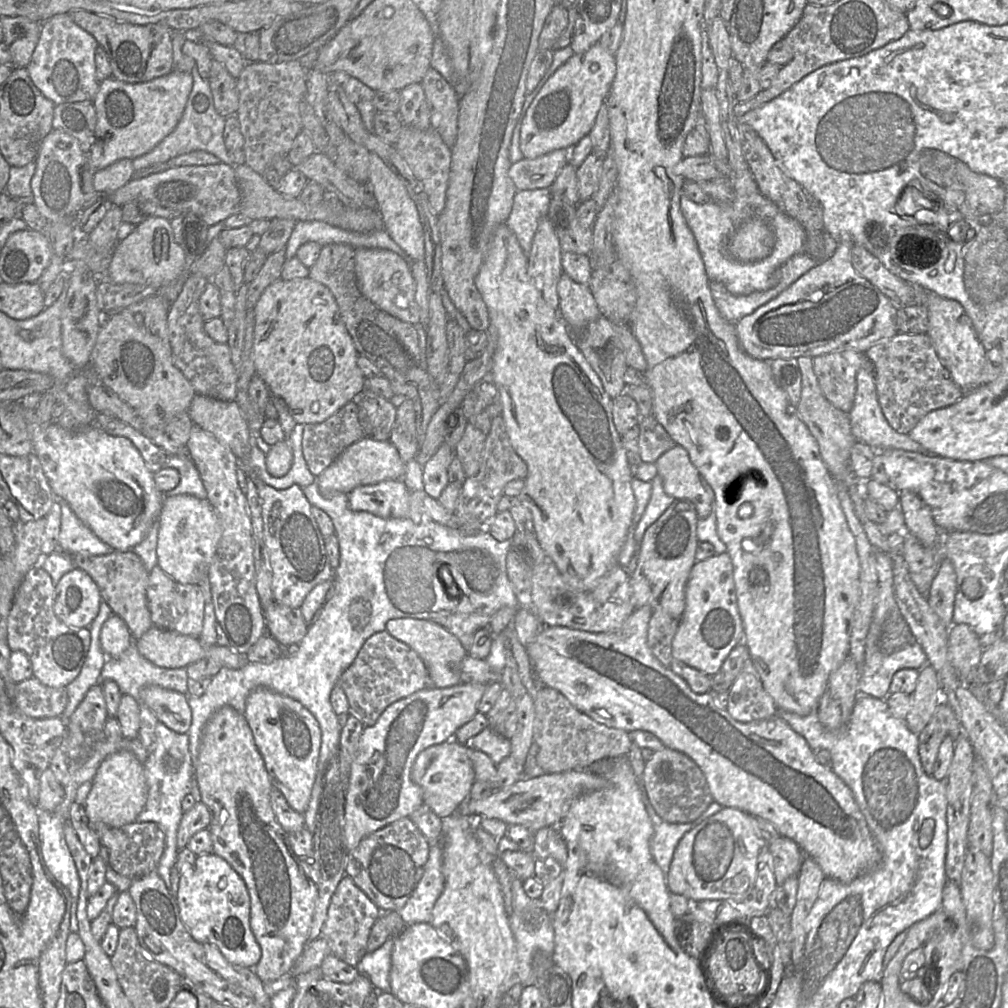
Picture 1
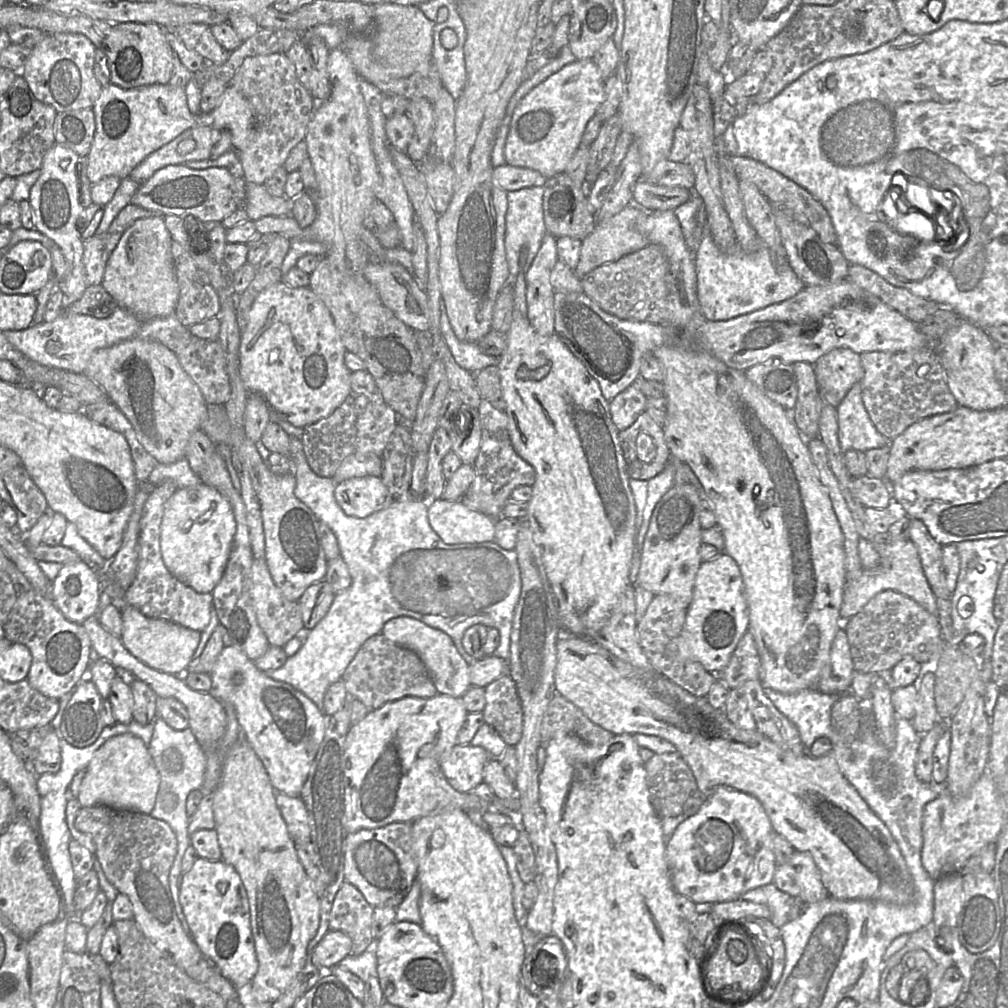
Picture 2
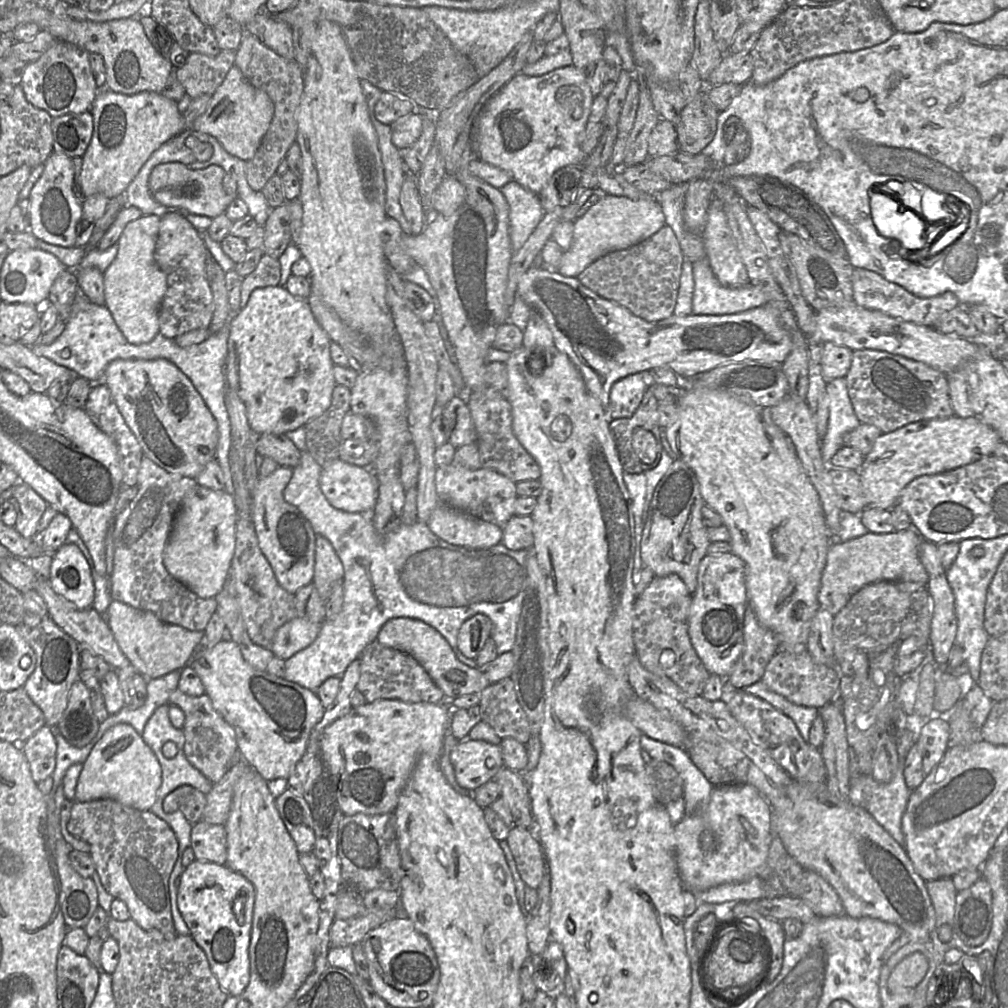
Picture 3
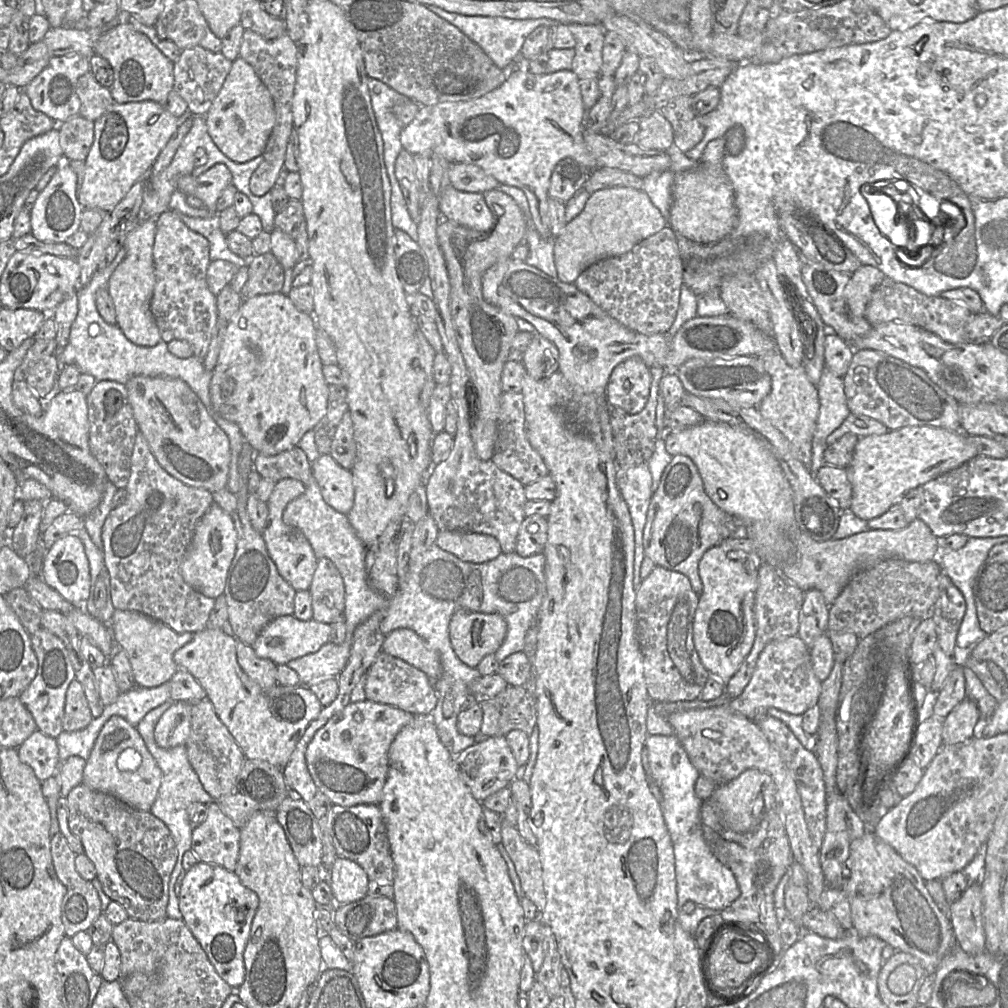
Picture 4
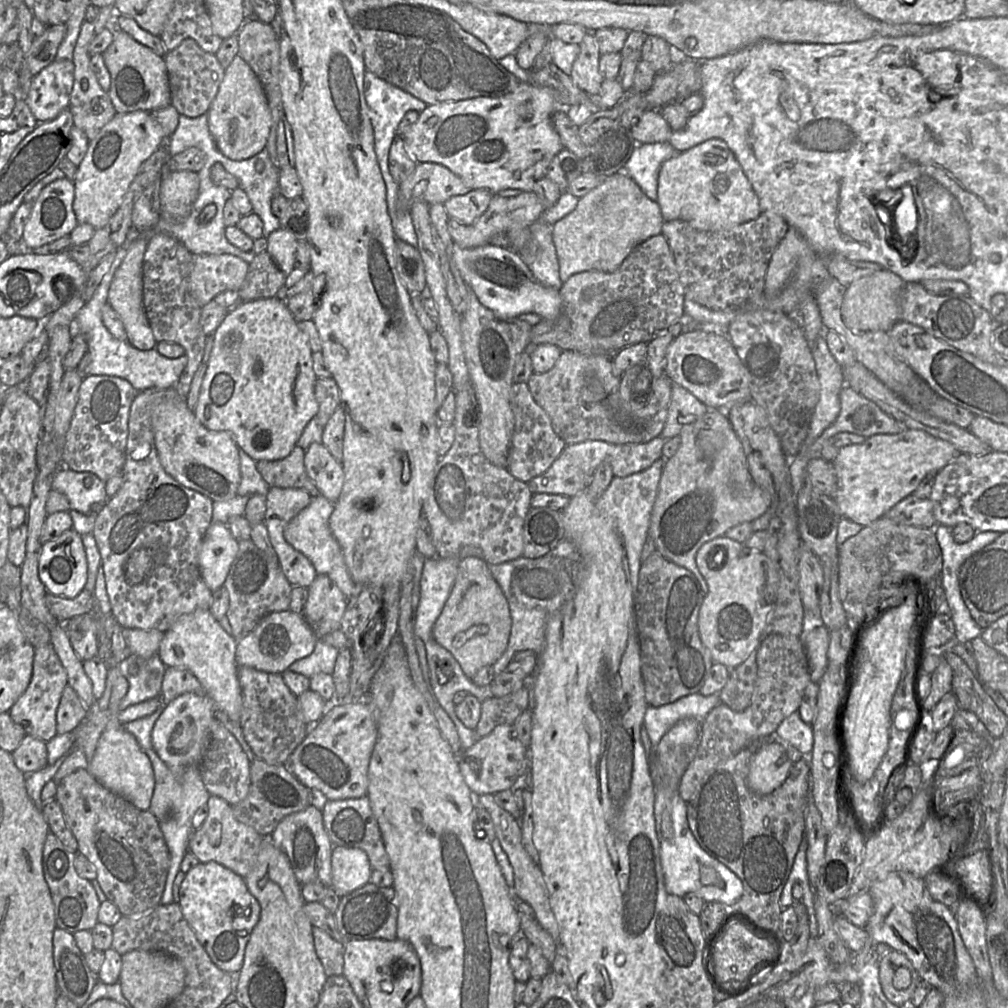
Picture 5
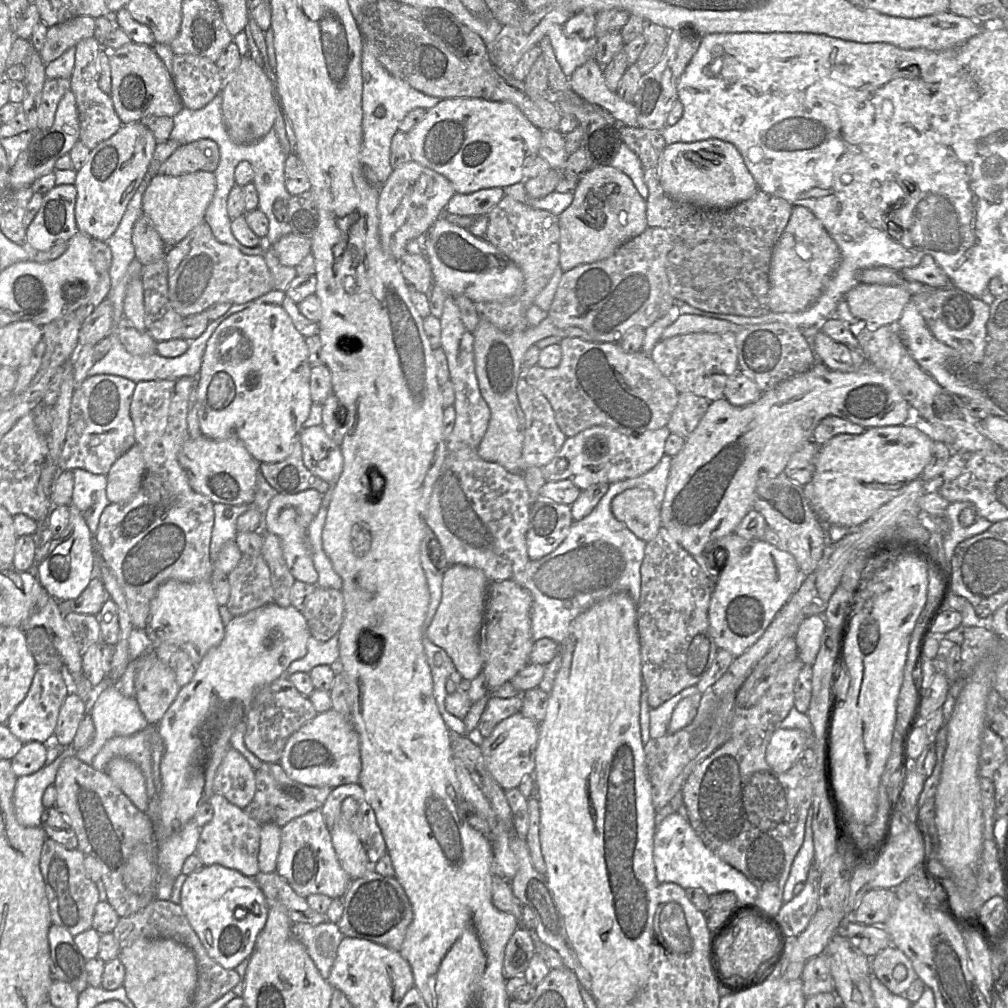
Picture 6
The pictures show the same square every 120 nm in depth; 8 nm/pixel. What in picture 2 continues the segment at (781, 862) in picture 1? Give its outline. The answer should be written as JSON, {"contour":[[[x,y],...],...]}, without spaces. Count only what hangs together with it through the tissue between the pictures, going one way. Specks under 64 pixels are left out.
{"contour":[[[794,851],[786,863],[777,865],[773,883],[804,905],[810,905],[829,897],[822,883],[819,869],[807,853]]]}

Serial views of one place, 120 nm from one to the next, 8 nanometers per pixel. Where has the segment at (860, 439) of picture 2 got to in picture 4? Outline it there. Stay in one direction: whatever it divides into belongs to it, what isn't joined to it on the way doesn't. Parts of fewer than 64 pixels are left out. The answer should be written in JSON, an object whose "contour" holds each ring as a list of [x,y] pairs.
{"contour":[[[824,368],[817,384],[819,410],[812,439],[812,462],[810,471],[815,473],[825,464],[826,438],[847,418],[850,410],[844,392],[843,377]]]}

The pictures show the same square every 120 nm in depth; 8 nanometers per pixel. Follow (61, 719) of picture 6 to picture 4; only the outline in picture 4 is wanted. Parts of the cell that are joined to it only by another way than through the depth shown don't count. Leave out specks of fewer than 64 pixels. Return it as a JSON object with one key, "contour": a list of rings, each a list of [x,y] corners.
{"contour":[[[72,680],[66,692],[65,709],[63,716],[63,731],[75,732],[86,728],[93,716],[81,683]]]}

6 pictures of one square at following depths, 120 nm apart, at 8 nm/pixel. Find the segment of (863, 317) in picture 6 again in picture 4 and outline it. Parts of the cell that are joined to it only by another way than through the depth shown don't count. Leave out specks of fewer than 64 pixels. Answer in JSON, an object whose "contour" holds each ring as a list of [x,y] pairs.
{"contour":[[[861,265],[851,274],[844,290],[844,298],[853,315],[864,317],[873,291],[884,279],[885,275],[870,265]]]}

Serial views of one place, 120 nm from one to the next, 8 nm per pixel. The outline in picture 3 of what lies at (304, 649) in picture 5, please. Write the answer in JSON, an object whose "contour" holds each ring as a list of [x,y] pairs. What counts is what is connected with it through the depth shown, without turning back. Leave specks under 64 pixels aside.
{"contour":[[[296,617],[277,630],[270,650],[275,657],[286,661],[311,645],[320,629],[321,624]]]}

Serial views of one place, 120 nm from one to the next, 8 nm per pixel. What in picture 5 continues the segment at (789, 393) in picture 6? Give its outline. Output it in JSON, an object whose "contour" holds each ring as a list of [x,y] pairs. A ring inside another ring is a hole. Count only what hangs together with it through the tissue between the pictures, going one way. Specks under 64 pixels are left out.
{"contour":[[[847,384],[840,391],[840,404],[841,409],[835,421],[808,448],[809,460],[818,457],[824,443],[837,433],[850,432],[868,438],[875,434],[895,434],[904,427]],[[708,409],[696,421],[684,425],[679,436],[677,451],[663,467],[648,538],[663,557],[693,573],[706,595],[708,585],[696,564],[697,551],[704,543],[724,535],[732,527],[761,516],[771,503],[771,494],[752,479],[743,446],[723,409]]]}

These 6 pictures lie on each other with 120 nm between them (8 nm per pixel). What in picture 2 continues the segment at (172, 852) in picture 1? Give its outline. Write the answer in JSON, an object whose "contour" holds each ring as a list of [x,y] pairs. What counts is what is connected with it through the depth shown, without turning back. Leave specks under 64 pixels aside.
{"contour":[[[158,717],[155,722],[148,750],[160,774],[160,785],[156,802],[149,815],[153,818],[165,821],[176,835],[177,853],[169,872],[169,888],[181,926],[184,931],[191,936],[191,931],[179,902],[180,886],[177,886],[177,878],[182,872],[182,857],[187,847],[190,845],[190,835],[188,833],[189,817],[185,808],[186,799],[191,791],[200,790],[203,784],[206,769],[206,755],[189,727],[184,730],[175,730],[160,717]]]}

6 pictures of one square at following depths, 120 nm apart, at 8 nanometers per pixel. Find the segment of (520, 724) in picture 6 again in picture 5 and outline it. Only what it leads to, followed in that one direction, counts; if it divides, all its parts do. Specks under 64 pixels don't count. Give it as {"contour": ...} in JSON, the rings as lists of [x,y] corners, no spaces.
{"contour":[[[507,724],[498,725],[490,734],[480,738],[458,756],[460,772],[475,795],[495,795],[506,789],[514,789],[521,783],[529,762],[529,748],[512,737],[512,725]]]}

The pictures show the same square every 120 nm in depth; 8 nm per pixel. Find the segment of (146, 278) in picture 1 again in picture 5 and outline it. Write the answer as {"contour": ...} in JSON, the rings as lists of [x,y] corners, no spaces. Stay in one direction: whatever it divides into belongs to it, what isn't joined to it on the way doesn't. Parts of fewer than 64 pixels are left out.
{"contour":[[[138,236],[130,242],[126,256],[116,270],[108,291],[108,303],[120,315],[129,343],[140,350],[151,350],[157,344],[144,307],[143,262],[148,242],[149,238],[143,236]]]}

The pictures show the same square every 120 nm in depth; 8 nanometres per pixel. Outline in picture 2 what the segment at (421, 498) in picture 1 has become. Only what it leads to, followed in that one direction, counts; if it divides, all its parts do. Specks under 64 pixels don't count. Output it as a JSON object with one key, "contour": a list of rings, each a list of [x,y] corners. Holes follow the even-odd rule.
{"contour":[[[364,476],[338,483],[335,499],[348,516],[365,518],[394,500],[380,476]],[[430,500],[428,520],[448,545],[490,542],[495,539],[495,519],[459,501]]]}

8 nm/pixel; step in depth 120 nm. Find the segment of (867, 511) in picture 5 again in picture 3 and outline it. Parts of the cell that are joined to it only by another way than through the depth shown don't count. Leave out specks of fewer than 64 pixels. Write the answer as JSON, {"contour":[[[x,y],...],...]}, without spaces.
{"contour":[[[952,415],[920,420],[892,432],[882,433],[859,469],[867,508],[888,510],[899,500],[901,490],[923,475],[939,474],[993,455],[1001,442],[998,433],[975,418]]]}

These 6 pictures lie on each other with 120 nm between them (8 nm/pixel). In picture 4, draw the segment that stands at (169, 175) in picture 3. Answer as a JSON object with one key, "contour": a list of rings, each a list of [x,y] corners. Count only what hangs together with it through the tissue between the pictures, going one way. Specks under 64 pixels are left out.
{"contour":[[[218,163],[198,177],[183,175],[176,181],[176,189],[186,196],[200,199],[204,207],[216,213],[216,203],[222,191],[231,184],[232,175],[226,165]]]}

